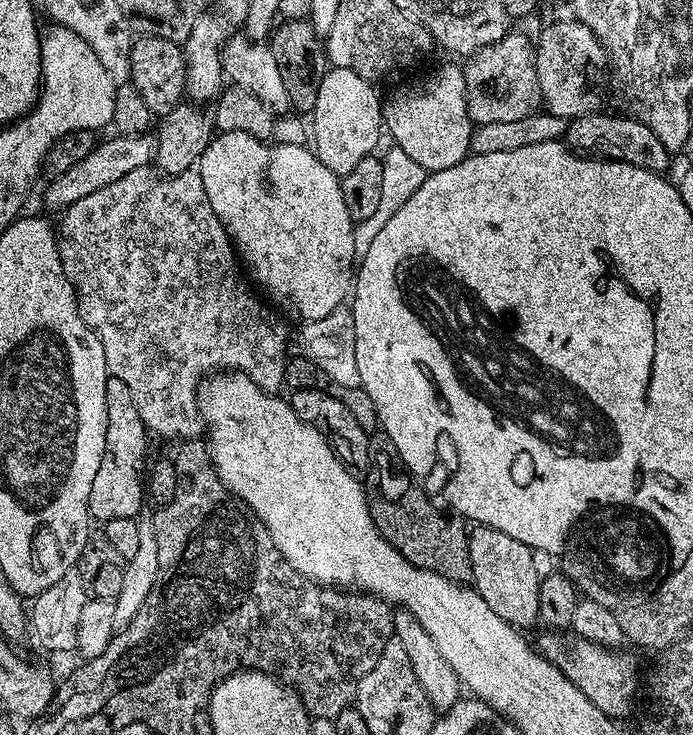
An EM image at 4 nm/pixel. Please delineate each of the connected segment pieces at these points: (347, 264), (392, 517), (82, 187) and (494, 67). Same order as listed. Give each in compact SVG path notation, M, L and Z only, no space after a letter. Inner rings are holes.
M221 132L200 155L198 171L202 178L202 186L206 186L206 198L210 198L210 206L214 206L214 214L218 214L222 226L228 231L228 239L232 241L243 267L247 271L249 268L256 275L257 282L272 295L273 305L281 304L286 311L293 312L294 315L300 316L301 321L305 321L326 318L330 310L341 307L349 299L350 289L354 284L354 265L357 263L354 252L354 222L350 218L350 210L346 210L346 198L342 198L341 177L335 176L329 168L322 166L322 162L311 147L265 142L250 133Z
M382 430L369 435L368 473L362 477L362 483L374 526L378 526L380 536L386 538L386 542L390 542L398 554L405 556L415 568L425 568L457 582L467 581L471 577L469 529L465 521L460 518L447 520L428 501L427 494L416 485L419 483L402 462L398 446L394 446L394 442L390 442Z
M151 131L140 133L139 136L122 136L112 134L109 140L101 139L86 158L82 158L66 174L49 179L48 189L44 192L44 204L55 214L63 213L78 198L87 198L94 190L102 190L102 186L110 186L110 182L118 182L130 170L149 167L156 158L156 137Z
M509 30L498 42L472 53L463 65L468 84L468 113L473 125L486 122L518 122L541 107L536 73L536 50L524 32Z

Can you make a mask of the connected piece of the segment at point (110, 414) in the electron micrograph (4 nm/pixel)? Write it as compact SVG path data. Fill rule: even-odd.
M109 376L106 382L106 442L98 474L88 499L88 515L93 521L103 522L110 518L136 518L140 507L146 504L146 460L150 432L138 414L134 394L126 387L122 378Z

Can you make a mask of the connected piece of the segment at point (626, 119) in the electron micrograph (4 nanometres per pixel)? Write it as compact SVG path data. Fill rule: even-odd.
M607 110L591 112L589 116L573 116L568 121L563 139L567 147L580 154L595 154L605 160L626 162L630 166L642 166L642 170L650 170L661 174L667 173L670 153L658 139L658 134L650 130L642 121L631 114L611 116Z

